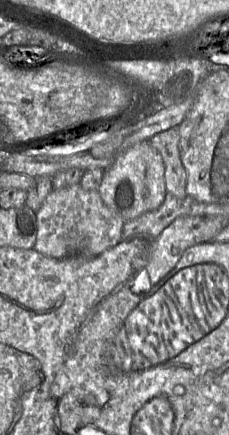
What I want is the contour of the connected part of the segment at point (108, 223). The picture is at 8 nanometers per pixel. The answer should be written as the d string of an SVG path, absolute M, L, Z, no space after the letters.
M80 184L53 190L36 212L37 236L34 249L51 258L97 256L122 240L125 221L109 209L98 190L85 190Z

